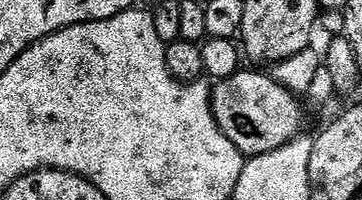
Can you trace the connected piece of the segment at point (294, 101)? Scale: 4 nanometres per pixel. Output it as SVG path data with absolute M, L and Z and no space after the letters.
M240 69L230 79L222 79L212 88L212 105L215 121L223 136L235 145L235 149L242 152L246 157L254 157L271 153L281 146L287 145L297 136L302 134L301 126L305 123L305 111L301 108L302 100L283 85L274 81L272 74L263 72L261 69Z

